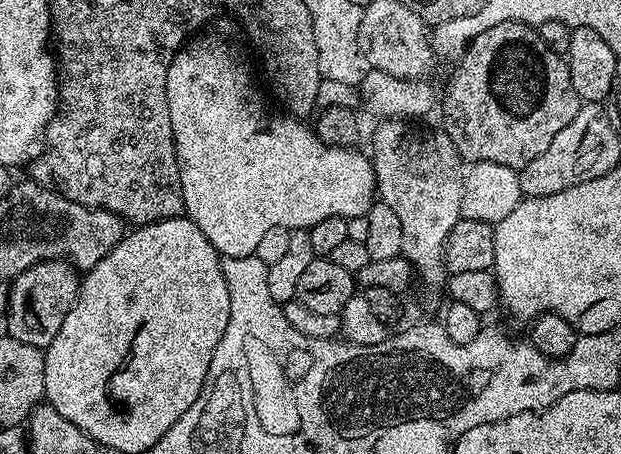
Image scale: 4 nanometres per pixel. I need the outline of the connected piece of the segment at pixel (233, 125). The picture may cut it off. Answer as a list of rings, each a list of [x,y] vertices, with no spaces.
[[[210,33],[207,37],[198,37],[195,36],[193,40],[189,43],[182,46],[181,49],[178,50],[178,54],[174,56],[172,59],[172,63],[168,67],[168,83],[166,84],[166,98],[168,99],[168,115],[172,119],[172,135],[174,136],[174,150],[176,151],[176,155],[178,156],[178,170],[180,171],[180,187],[182,188],[182,194],[184,195],[184,203],[186,204],[184,213],[185,216],[189,217],[190,220],[196,223],[196,227],[200,227],[200,231],[204,231],[204,235],[208,239],[208,243],[212,243],[212,247],[216,250],[216,252],[222,257],[248,257],[254,254],[256,251],[256,243],[260,243],[260,239],[264,235],[264,231],[268,231],[272,227],[276,227],[279,225],[280,227],[284,227],[285,229],[291,231],[309,231],[310,228],[313,227],[316,223],[321,223],[323,219],[328,219],[329,217],[346,217],[348,211],[346,209],[359,209],[359,211],[365,211],[370,208],[371,205],[374,204],[376,200],[376,188],[374,181],[374,171],[373,171],[373,163],[371,158],[367,156],[364,152],[357,153],[359,150],[354,147],[347,147],[345,145],[325,145],[320,138],[318,138],[318,134],[314,132],[313,128],[305,120],[299,119],[293,115],[281,115],[282,117],[270,117],[270,109],[265,105],[264,102],[258,101],[262,97],[262,93],[260,90],[254,86],[254,81],[250,78],[250,73],[248,70],[242,66],[242,61],[238,58],[238,53],[233,49],[232,46],[229,45],[228,42],[225,41],[224,38],[221,37],[218,33]]]

